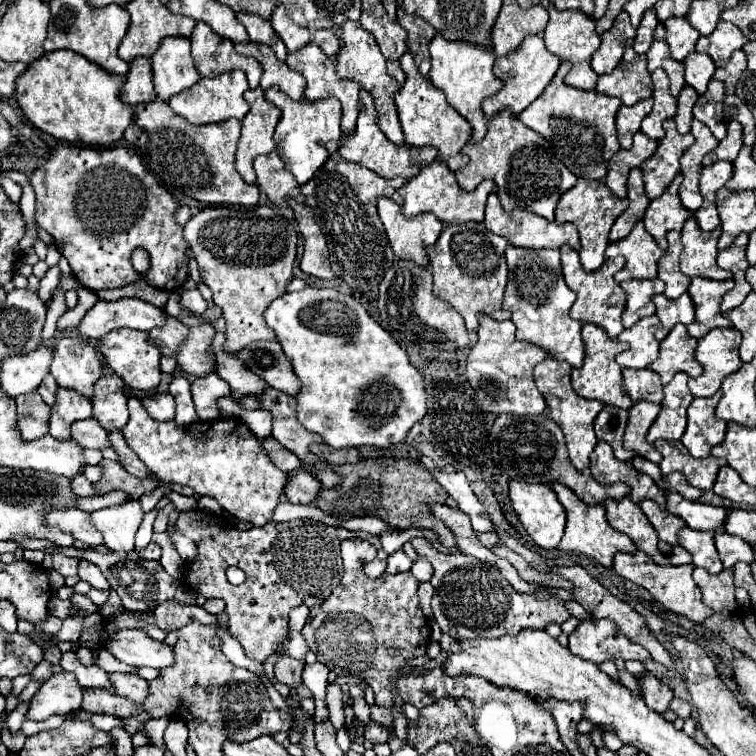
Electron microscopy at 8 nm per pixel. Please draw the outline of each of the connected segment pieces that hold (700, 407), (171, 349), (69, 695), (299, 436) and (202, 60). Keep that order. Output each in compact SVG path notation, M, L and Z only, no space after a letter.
M721 392L709 398L695 398L687 408L687 430L681 438L693 458L711 456L711 448L721 444L727 432L727 422L715 416Z
M165 314L165 326L159 326L157 330L149 330L149 342L159 346L163 356L175 356L179 344L187 338L187 326L177 322L177 318Z
M71 672L53 674L33 696L27 718L47 720L49 716L55 714L69 714L73 710L79 710L81 696L83 696L83 688L79 686L75 674Z
M275 388L265 390L265 398L261 398L261 410L271 412L273 416L273 438L281 442L287 450L297 454L305 464L319 464L317 456L309 454L311 442L321 442L321 438L309 432L295 416L293 396L283 394Z
M197 22L191 36L191 46L195 66L203 78L213 78L221 72L243 70L247 74L249 88L255 90L259 86L259 78L263 74L261 64L251 56L237 54L233 42L227 38L217 38L217 34L213 34L205 22Z

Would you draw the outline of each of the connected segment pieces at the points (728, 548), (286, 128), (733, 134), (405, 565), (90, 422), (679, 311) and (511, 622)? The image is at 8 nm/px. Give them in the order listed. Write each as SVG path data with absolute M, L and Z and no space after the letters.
M717 532L717 534L715 534L715 546L717 546L719 558L721 558L721 562L723 562L725 568L735 566L737 562L747 562L747 564L751 564L751 562L755 560L753 548L751 548L745 540L741 540L741 538L733 536L733 534Z
M267 90L265 98L273 102L281 112L283 118L277 124L275 130L275 144L277 144L277 154L283 158L285 168L295 176L299 186L309 182L317 170L329 160L329 152L325 148L327 142L337 142L341 144L343 132L341 132L341 104L337 98L327 98L319 102L309 102L301 100L295 102L287 94L275 90Z
M729 122L727 126L727 136L719 142L719 146L709 152L705 158L703 158L703 166L709 166L713 164L715 160L727 160L727 162L733 162L739 154L743 146L743 140L741 140L741 124L739 122Z
M399 550L399 552L395 552L395 554L391 554L391 556L389 556L389 566L387 566L387 572L389 572L389 574L407 572L411 566L413 566L413 562L405 556L405 552L403 552L403 550Z
M87 418L81 422L73 422L71 426L71 440L75 440L81 448L109 448L109 438L107 432L97 424L97 420Z
M657 294L653 298L655 306L657 306L657 318L661 320L661 332L667 334L675 324L691 324L695 318L695 310L693 310L693 302L689 298L689 294L681 294L677 300L669 300L663 294Z
M425 538L409 540L419 556L425 556L433 566L431 584L435 596L431 602L435 622L441 626L443 634L457 640L469 638L501 638L513 636L521 630L545 630L549 624L563 624L571 614L565 610L565 602L573 600L569 590L549 588L549 598L541 600L537 594L521 594L503 578L503 574L477 558L463 556L459 552L437 552Z

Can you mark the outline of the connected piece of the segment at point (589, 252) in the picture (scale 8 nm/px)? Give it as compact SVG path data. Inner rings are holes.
M583 178L577 180L577 184L565 192L557 204L555 210L555 222L565 224L571 222L577 226L579 236L581 236L581 264L585 272L595 272L603 264L603 252L609 244L609 230L613 222L627 210L627 198L615 198L615 194L603 184L603 182L587 182Z

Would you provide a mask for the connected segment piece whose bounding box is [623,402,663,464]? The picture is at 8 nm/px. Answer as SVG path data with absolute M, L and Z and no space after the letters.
M637 402L633 404L633 408L629 410L629 422L625 428L625 436L623 436L623 446L625 450L643 456L651 462L661 462L661 454L657 452L657 448L653 444L649 444L645 440L645 434L649 430L649 426L655 422L655 418L659 416L661 406L659 404L651 404L651 402Z

